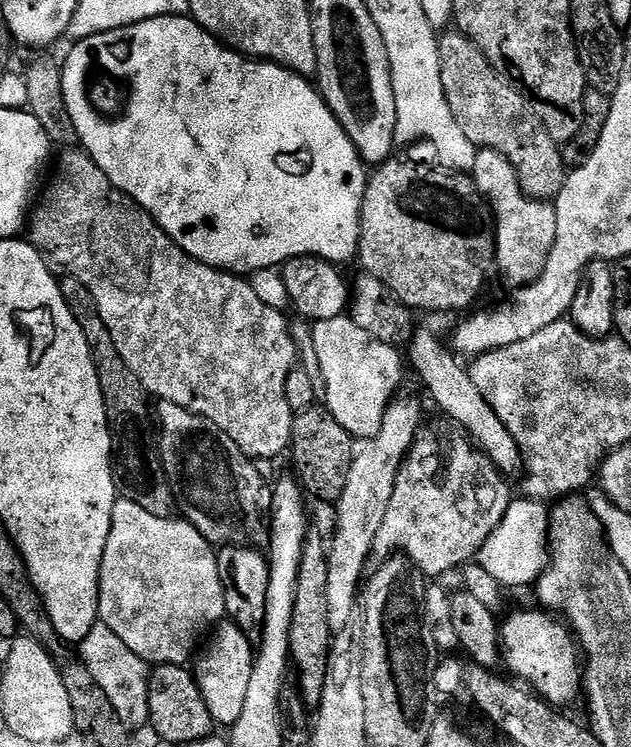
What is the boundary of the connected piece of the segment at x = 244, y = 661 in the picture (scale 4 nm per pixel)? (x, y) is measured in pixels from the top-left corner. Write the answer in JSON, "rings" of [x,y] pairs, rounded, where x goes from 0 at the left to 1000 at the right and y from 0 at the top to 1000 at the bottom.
{"rings":[[[366,833],[350,834],[334,850],[334,859],[326,871],[315,874],[309,885],[307,904],[315,913],[315,921],[320,924],[322,937],[326,940],[328,950],[341,971],[366,975],[374,969],[377,961],[384,959],[384,950],[388,949],[390,930],[396,921],[396,902],[401,900],[401,886],[404,884],[403,865],[395,859],[398,857],[391,847],[382,845],[374,835]]]}

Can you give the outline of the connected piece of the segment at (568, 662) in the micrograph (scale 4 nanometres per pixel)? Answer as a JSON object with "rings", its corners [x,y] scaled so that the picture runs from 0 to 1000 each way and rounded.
{"rings":[[[837,814],[832,819],[818,819],[805,831],[797,831],[792,843],[796,889],[813,900],[810,904],[819,912],[840,918],[842,925],[848,926],[856,936],[868,938],[883,950],[894,950],[899,949],[894,948],[899,942],[910,941],[913,936],[918,938],[922,932],[922,874],[899,834],[889,833],[867,817],[845,814]]]}

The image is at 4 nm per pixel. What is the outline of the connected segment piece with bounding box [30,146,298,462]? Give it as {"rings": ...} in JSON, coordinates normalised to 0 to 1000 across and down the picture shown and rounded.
{"rings":[[[120,195],[103,197],[97,203],[101,205],[97,206],[95,216],[89,220],[89,232],[84,233],[76,253],[73,253],[73,246],[67,257],[67,266],[55,274],[48,289],[49,325],[71,339],[82,337],[79,348],[90,360],[94,360],[92,357],[103,359],[100,363],[106,368],[124,372],[146,390],[146,400],[152,403],[152,412],[158,418],[162,431],[168,431],[168,442],[174,442],[174,452],[181,452],[181,463],[187,469],[193,485],[200,485],[200,490],[206,490],[209,499],[222,509],[223,521],[233,529],[236,525],[238,529],[247,530],[249,537],[276,538],[276,544],[288,544],[307,554],[325,557],[328,562],[339,565],[339,570],[349,570],[365,586],[371,586],[376,597],[391,610],[398,610],[401,617],[431,616],[436,610],[447,609],[448,605],[452,609],[452,589],[460,578],[460,548],[453,538],[453,506],[472,487],[469,463],[463,455],[463,439],[460,430],[455,428],[456,423],[442,418],[441,414],[425,410],[422,404],[415,404],[399,387],[398,379],[385,368],[334,359],[290,337],[260,312],[254,299],[227,276],[216,273],[212,265],[206,265],[193,254],[187,254],[187,249],[181,249],[174,244],[174,238],[168,238],[168,233],[162,233],[158,224],[146,216],[138,203]]]}

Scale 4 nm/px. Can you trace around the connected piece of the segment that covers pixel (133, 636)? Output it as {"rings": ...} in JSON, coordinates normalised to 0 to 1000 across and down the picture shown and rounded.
{"rings":[[[185,668],[158,764],[157,831],[173,838],[238,892],[296,890],[320,851],[350,834],[358,823],[347,743],[330,722],[295,695],[238,688],[211,669]]]}

